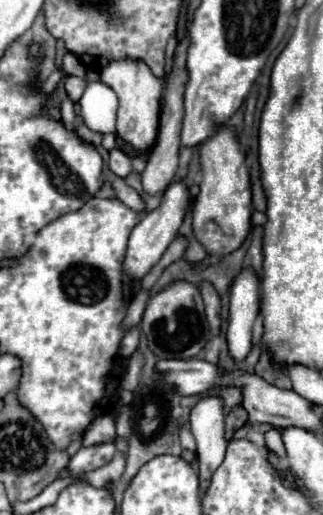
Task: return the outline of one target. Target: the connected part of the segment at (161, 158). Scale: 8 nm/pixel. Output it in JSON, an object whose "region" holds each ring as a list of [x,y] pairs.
{"region":[[[182,39],[176,47],[176,55],[174,55],[174,67],[168,79],[168,85],[164,89],[164,107],[162,107],[162,115],[160,115],[160,133],[156,139],[154,149],[150,151],[146,169],[142,171],[142,189],[148,195],[158,195],[164,193],[166,187],[172,183],[176,171],[178,171],[178,151],[180,151],[180,129],[182,129],[182,117],[184,117],[184,85],[186,85],[186,47],[188,47],[188,39]]]}

